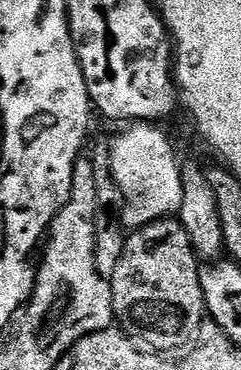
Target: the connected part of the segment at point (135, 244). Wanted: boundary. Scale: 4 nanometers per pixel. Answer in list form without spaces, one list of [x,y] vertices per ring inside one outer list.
[[[177,217],[137,227],[127,237],[124,256],[120,256],[120,264],[116,264],[116,272],[109,279],[117,325],[143,347],[170,352],[166,350],[189,347],[189,342],[197,339],[207,317],[200,284],[200,259]]]

